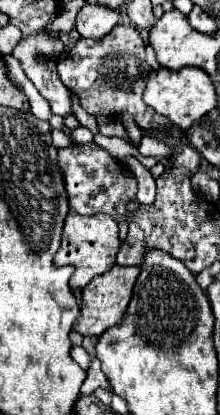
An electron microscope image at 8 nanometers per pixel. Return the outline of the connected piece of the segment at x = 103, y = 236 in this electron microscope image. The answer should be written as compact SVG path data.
M70 211L66 221L64 221L64 235L62 235L62 245L54 257L56 265L74 265L76 273L70 279L72 289L84 289L92 277L98 277L106 271L112 269L116 263L116 255L120 251L120 233L118 233L118 223L110 215L92 215L92 217L82 217L76 211Z

